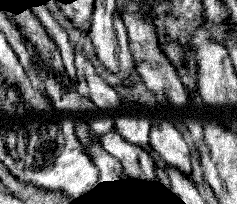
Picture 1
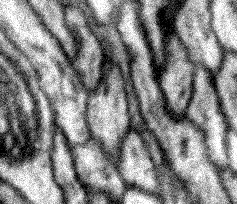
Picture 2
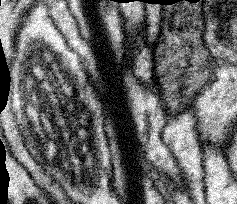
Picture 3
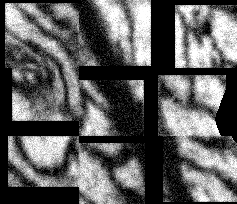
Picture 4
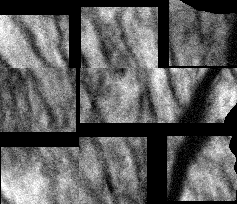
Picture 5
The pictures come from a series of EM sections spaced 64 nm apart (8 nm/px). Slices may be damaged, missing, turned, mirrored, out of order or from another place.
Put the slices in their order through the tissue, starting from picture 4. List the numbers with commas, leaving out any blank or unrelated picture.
4, 5, 2, 1, 3

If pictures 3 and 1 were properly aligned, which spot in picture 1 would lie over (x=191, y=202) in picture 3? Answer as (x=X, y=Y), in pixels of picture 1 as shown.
(x=216, y=143)

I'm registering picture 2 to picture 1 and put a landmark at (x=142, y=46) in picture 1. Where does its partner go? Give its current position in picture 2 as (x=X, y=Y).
(x=136, y=19)

